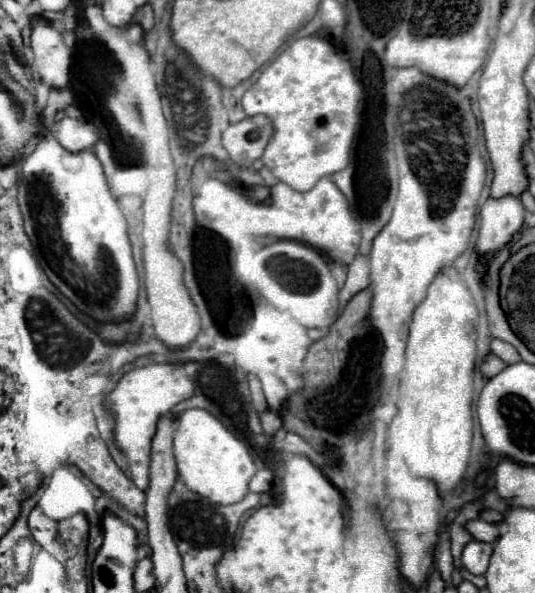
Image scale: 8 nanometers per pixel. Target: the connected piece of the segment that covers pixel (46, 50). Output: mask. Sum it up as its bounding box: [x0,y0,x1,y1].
[31,18,71,90]

